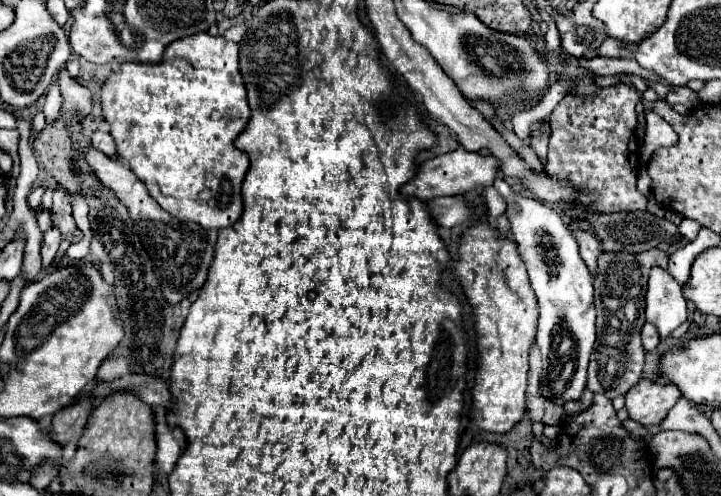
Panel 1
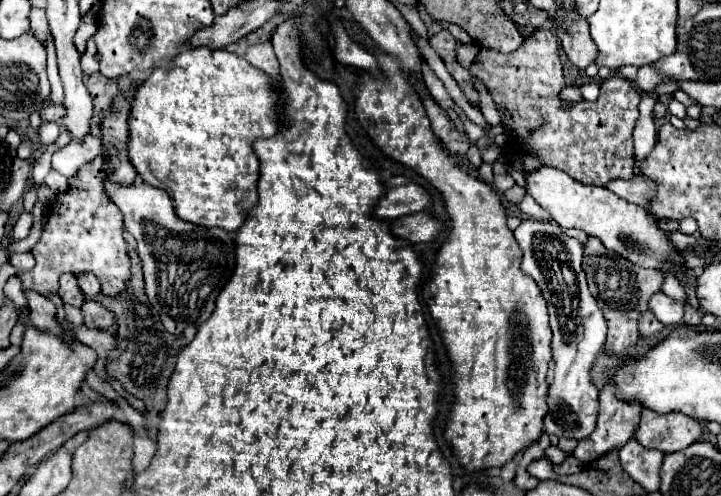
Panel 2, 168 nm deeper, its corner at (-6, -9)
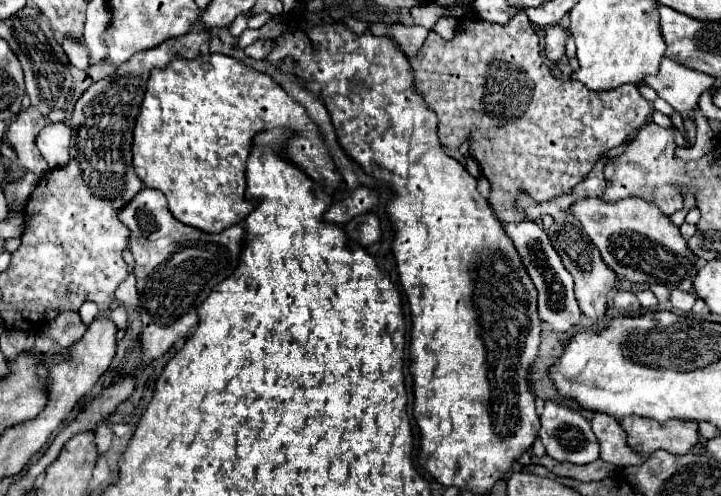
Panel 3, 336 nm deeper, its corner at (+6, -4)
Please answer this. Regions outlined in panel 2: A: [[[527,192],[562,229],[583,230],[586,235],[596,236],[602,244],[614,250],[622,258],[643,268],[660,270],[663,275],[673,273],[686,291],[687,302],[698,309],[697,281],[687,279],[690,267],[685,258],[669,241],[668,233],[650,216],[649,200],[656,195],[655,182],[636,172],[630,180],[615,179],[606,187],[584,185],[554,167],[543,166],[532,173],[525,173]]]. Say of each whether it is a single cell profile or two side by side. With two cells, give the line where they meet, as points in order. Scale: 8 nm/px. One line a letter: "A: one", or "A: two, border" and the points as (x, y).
A: two, border (604, 187), (607, 187), (627, 201), (638, 203), (648, 209)

